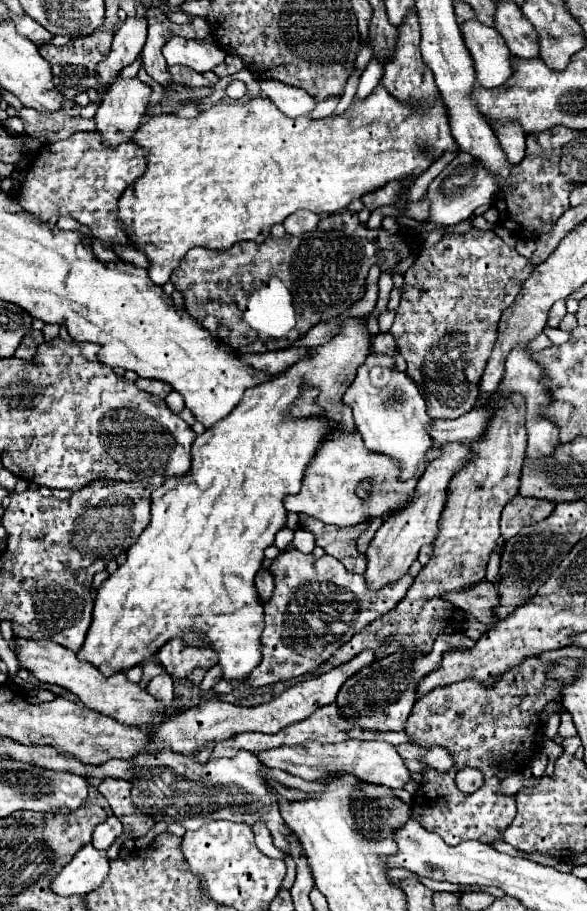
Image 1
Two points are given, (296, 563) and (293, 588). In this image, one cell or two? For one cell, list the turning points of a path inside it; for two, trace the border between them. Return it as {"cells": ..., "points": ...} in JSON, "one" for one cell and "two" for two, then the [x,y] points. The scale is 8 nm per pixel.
{"cells":"one","points":[[295,575]]}

